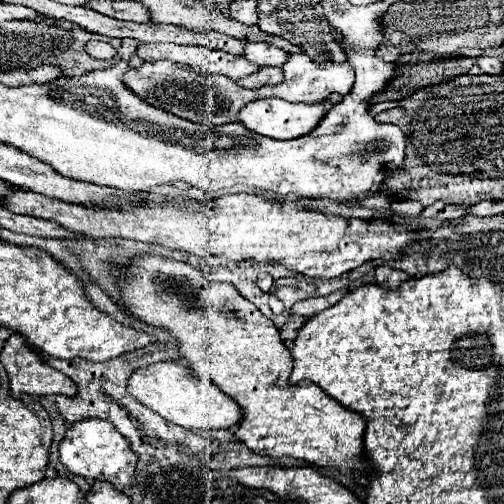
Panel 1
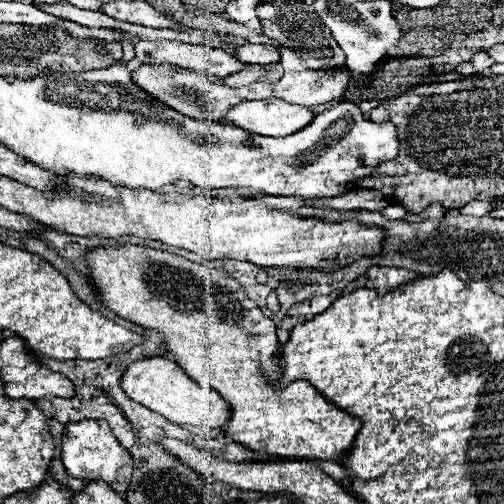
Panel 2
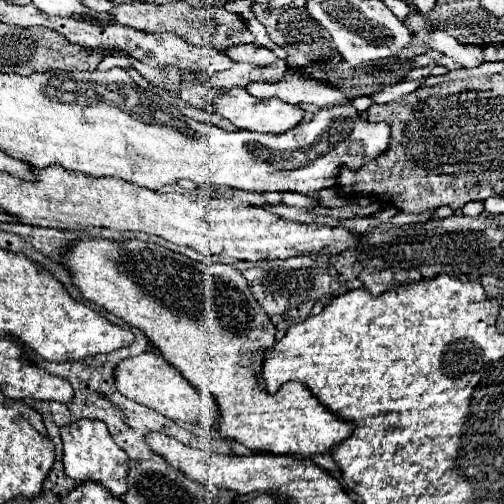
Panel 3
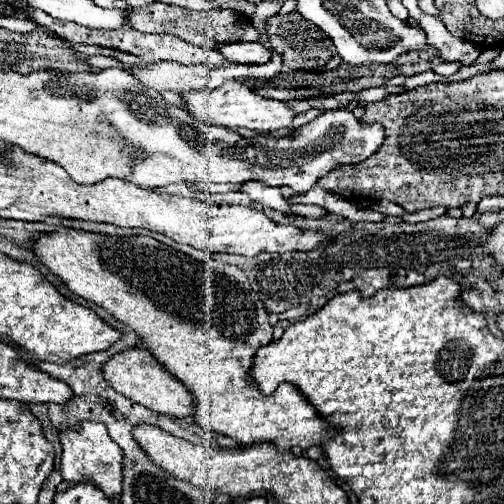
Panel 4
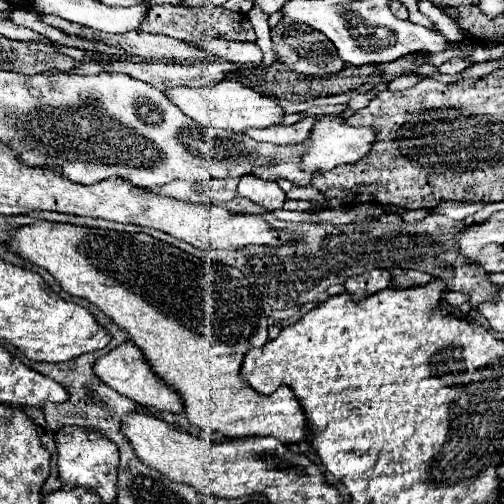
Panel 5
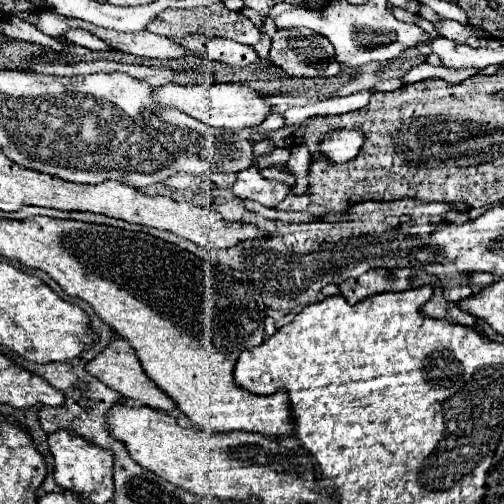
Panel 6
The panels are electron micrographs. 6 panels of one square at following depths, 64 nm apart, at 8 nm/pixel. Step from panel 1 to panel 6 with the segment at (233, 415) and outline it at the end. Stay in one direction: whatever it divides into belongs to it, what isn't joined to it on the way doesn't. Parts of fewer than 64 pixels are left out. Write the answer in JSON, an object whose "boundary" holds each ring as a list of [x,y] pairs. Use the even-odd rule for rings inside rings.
{"boundary":[[[114,336],[112,342],[94,358],[86,364],[86,370],[98,378],[100,382],[104,382],[108,388],[116,390],[118,394],[122,394],[124,398],[132,398],[144,406],[150,406],[154,410],[162,410],[162,412],[168,412],[168,410],[174,410],[174,402],[164,394],[160,392],[160,388],[156,388],[156,384],[150,382],[150,378],[146,378],[140,362],[138,362],[138,356],[134,354],[134,350],[130,348],[130,344],[122,338],[122,336]]]}

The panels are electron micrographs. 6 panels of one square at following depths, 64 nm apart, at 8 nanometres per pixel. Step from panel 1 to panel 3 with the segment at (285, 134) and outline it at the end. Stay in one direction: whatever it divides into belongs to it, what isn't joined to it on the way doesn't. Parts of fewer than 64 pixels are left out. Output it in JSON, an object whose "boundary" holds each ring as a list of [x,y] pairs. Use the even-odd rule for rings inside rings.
{"boundary":[[[234,86],[234,88],[230,88],[230,90],[224,90],[224,92],[214,100],[212,110],[214,110],[216,114],[220,114],[222,118],[226,118],[228,122],[232,122],[236,128],[254,130],[254,132],[266,132],[266,134],[282,134],[282,132],[294,128],[294,126],[302,120],[302,116],[304,116],[304,110],[300,110],[298,106],[286,104],[286,102],[276,100],[276,98],[268,98],[268,100],[254,98],[254,96],[248,94],[246,88],[242,88],[242,86]]]}

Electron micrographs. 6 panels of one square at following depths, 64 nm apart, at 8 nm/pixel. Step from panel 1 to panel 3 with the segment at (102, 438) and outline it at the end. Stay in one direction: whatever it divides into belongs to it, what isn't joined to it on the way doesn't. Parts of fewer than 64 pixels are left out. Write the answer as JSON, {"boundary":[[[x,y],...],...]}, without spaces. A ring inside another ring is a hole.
{"boundary":[[[78,420],[70,426],[60,428],[62,444],[64,444],[64,474],[76,482],[98,482],[112,496],[122,496],[126,492],[126,472],[128,472],[128,456],[116,446],[108,428],[100,420]]]}

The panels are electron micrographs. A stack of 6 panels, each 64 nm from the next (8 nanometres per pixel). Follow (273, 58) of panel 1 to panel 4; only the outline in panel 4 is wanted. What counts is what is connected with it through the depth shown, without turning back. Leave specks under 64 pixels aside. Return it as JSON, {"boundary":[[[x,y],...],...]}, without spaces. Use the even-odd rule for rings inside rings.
{"boundary":[[[258,42],[220,44],[218,52],[228,62],[238,62],[238,64],[264,64],[270,60],[270,52],[266,48],[262,48]]]}

